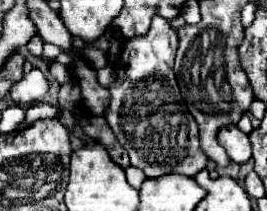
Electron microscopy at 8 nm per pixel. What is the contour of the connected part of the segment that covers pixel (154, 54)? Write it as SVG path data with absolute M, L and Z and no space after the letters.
M153 18L145 36L129 38L115 64L115 82L109 86L109 106L103 118L109 122L121 146L129 152L131 166L141 168L147 178L163 174L195 176L207 168L207 154L199 146L199 128L189 114L175 74L173 60L177 34L165 18Z

